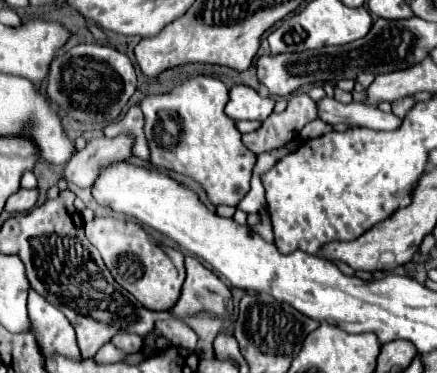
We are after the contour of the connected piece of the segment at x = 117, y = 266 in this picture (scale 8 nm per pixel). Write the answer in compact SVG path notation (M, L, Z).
M96 217L84 225L88 241L100 251L104 265L112 277L130 291L146 309L168 311L180 297L186 277L184 255L172 247L158 245L140 225L114 217Z

